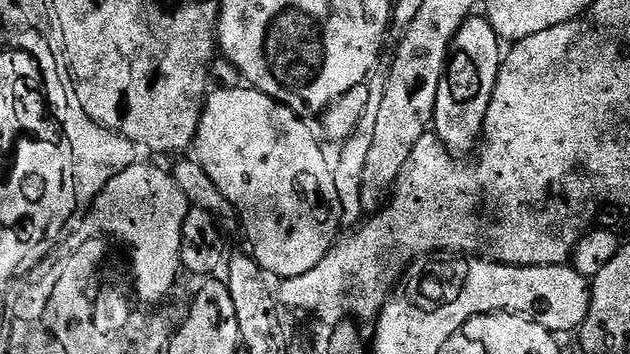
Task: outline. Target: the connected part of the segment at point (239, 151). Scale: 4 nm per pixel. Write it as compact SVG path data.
M218 87L206 95L195 141L195 160L234 208L239 224L249 235L252 257L264 273L281 280L307 274L323 262L326 254L338 243L337 231L343 228L331 160L325 157L316 134L305 124L308 123L302 117L257 88Z

